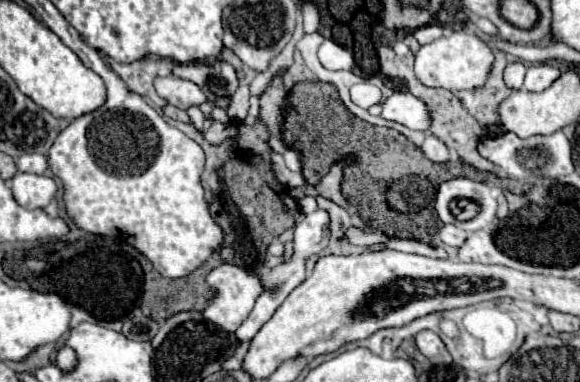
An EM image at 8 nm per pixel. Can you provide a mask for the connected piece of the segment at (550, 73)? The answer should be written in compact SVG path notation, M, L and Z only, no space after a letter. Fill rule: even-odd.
M542 64L542 66L534 66L528 68L526 72L526 80L524 80L524 88L530 92L542 92L548 86L552 86L552 82L556 80L556 68Z

